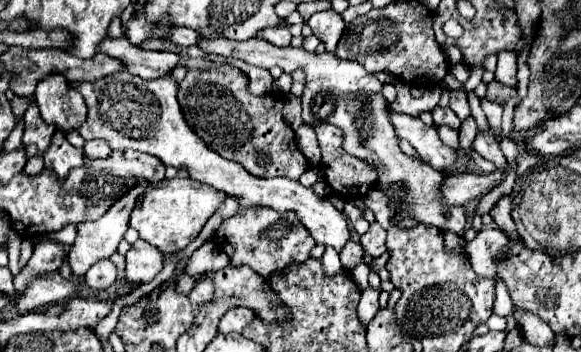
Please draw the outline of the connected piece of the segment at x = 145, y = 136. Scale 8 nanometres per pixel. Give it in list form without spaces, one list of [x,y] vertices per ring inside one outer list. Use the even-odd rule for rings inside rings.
[[[118,72],[96,82],[74,82],[72,86],[82,92],[88,106],[88,118],[78,128],[78,132],[86,140],[102,138],[110,144],[112,150],[132,148],[160,158],[166,166],[186,168],[192,180],[222,190],[228,196],[238,196],[242,206],[270,206],[278,212],[294,210],[302,224],[308,228],[310,236],[316,240],[316,244],[332,246],[336,252],[340,252],[344,244],[350,240],[350,228],[344,214],[328,198],[316,196],[312,188],[304,188],[300,182],[290,178],[252,176],[238,162],[220,158],[220,154],[208,150],[204,140],[198,134],[194,134],[190,126],[184,122],[184,114],[176,98],[178,84],[172,80],[172,76],[164,76],[162,82],[146,82],[134,78],[130,72]],[[126,82],[132,82],[136,86],[138,96],[120,96],[122,86]]]

